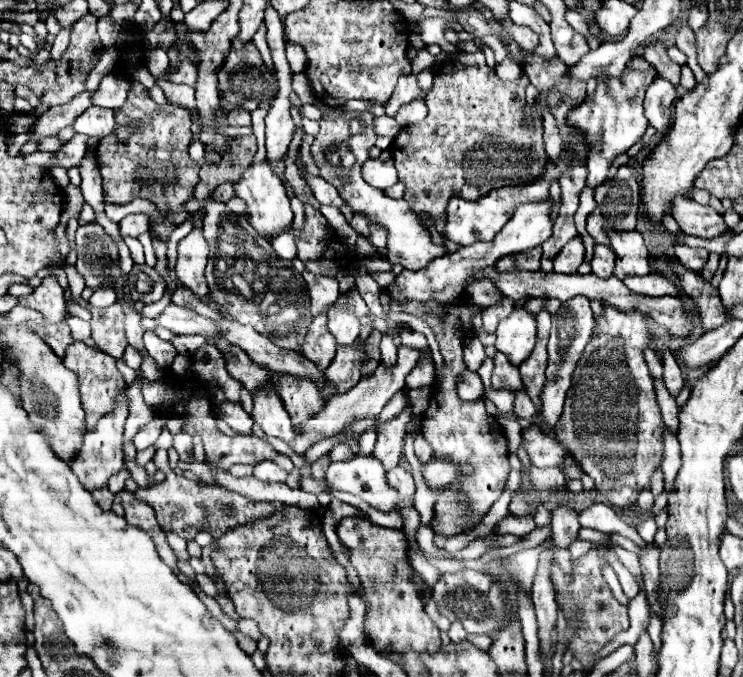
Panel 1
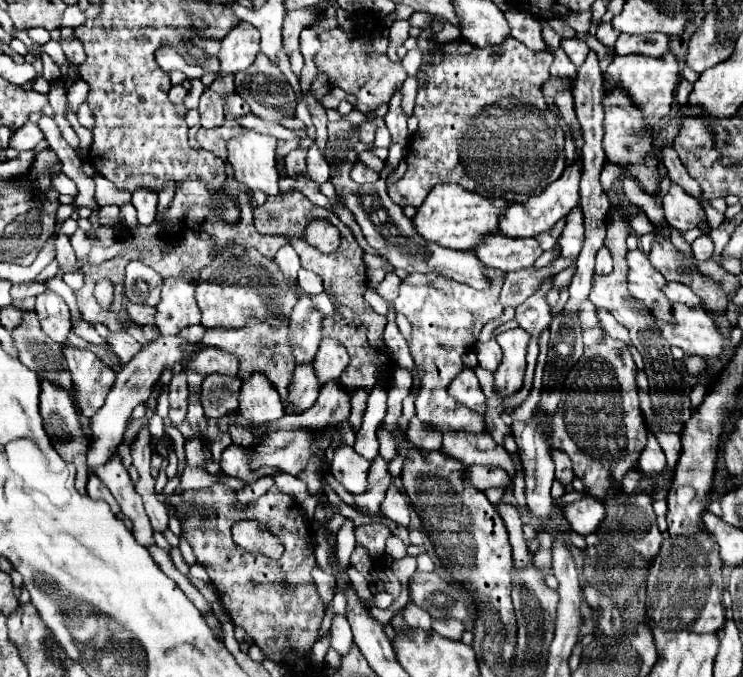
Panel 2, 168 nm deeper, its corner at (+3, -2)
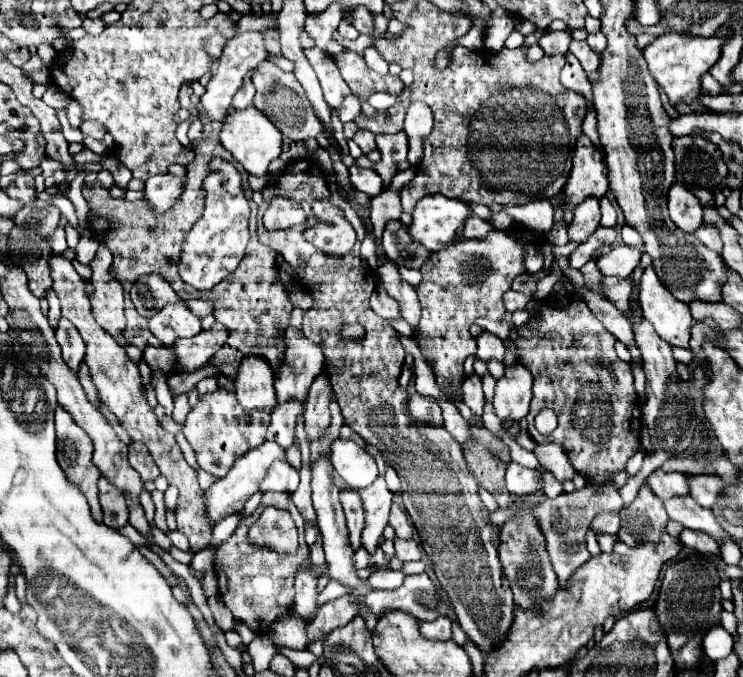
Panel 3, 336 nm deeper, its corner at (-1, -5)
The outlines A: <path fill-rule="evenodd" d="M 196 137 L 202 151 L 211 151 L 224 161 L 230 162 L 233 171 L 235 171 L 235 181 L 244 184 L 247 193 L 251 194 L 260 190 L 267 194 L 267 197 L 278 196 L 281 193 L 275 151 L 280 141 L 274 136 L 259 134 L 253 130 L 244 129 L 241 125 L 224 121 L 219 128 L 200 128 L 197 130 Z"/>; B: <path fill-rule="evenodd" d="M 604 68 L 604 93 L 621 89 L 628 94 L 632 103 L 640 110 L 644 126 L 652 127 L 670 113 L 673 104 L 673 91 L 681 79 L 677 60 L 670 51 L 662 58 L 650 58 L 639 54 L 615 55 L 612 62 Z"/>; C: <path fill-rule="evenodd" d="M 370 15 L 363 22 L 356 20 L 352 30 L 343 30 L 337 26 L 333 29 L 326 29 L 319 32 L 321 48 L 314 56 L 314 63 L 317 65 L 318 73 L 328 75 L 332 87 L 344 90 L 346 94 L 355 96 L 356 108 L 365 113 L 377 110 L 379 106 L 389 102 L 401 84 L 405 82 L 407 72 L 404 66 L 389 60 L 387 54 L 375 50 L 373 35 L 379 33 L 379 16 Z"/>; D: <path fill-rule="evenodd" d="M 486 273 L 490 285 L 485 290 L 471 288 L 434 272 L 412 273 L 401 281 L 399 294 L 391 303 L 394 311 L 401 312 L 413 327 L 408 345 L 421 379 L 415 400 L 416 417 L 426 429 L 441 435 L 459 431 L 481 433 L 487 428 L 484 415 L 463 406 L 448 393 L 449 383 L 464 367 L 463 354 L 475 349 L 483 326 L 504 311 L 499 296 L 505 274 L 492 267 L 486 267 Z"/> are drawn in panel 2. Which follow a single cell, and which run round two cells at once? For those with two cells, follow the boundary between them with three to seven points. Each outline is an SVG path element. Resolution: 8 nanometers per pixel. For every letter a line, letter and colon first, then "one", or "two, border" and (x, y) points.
A: two, border (243, 128), (226, 142), (225, 147), (228, 159)
B: one
C: one
D: one

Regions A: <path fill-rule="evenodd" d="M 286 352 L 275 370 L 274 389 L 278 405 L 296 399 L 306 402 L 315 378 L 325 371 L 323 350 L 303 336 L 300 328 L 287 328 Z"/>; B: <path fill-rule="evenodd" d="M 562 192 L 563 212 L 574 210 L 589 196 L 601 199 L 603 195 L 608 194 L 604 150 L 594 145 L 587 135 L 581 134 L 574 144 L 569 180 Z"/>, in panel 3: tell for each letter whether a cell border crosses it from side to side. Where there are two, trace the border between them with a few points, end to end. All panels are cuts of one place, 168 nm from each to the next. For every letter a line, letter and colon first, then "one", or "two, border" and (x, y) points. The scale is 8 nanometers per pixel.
A: one
B: one

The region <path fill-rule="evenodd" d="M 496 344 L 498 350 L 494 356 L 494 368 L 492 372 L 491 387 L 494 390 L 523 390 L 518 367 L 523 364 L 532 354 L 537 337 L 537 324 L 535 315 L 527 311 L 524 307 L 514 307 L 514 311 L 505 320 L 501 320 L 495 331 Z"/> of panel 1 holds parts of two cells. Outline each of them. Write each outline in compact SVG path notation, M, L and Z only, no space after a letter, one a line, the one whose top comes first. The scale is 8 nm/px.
M514 307L514 311L499 322L495 336L496 350L506 355L509 364L519 367L530 357L536 343L535 315L524 307Z
M497 351L493 361L494 371L491 374L491 387L494 388L494 390L523 390L523 382L518 367L509 364L506 355Z

